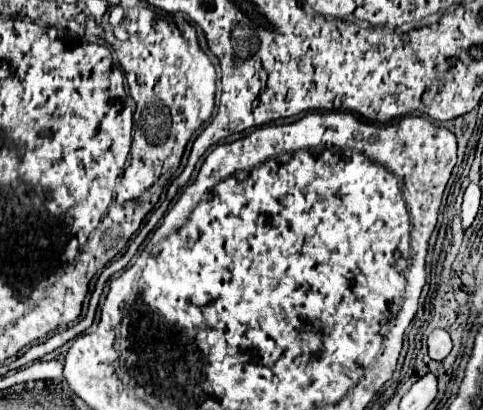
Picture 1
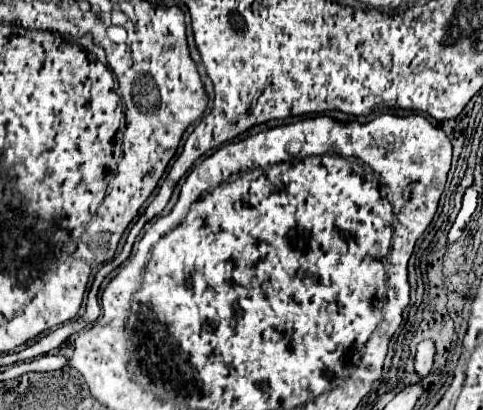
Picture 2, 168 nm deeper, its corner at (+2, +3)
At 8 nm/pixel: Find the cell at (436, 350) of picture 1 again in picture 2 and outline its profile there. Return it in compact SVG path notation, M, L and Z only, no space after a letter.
M423 340L417 344L417 354L415 354L415 374L419 378L425 378L431 372L433 366L433 356L435 356L435 344L431 340Z

